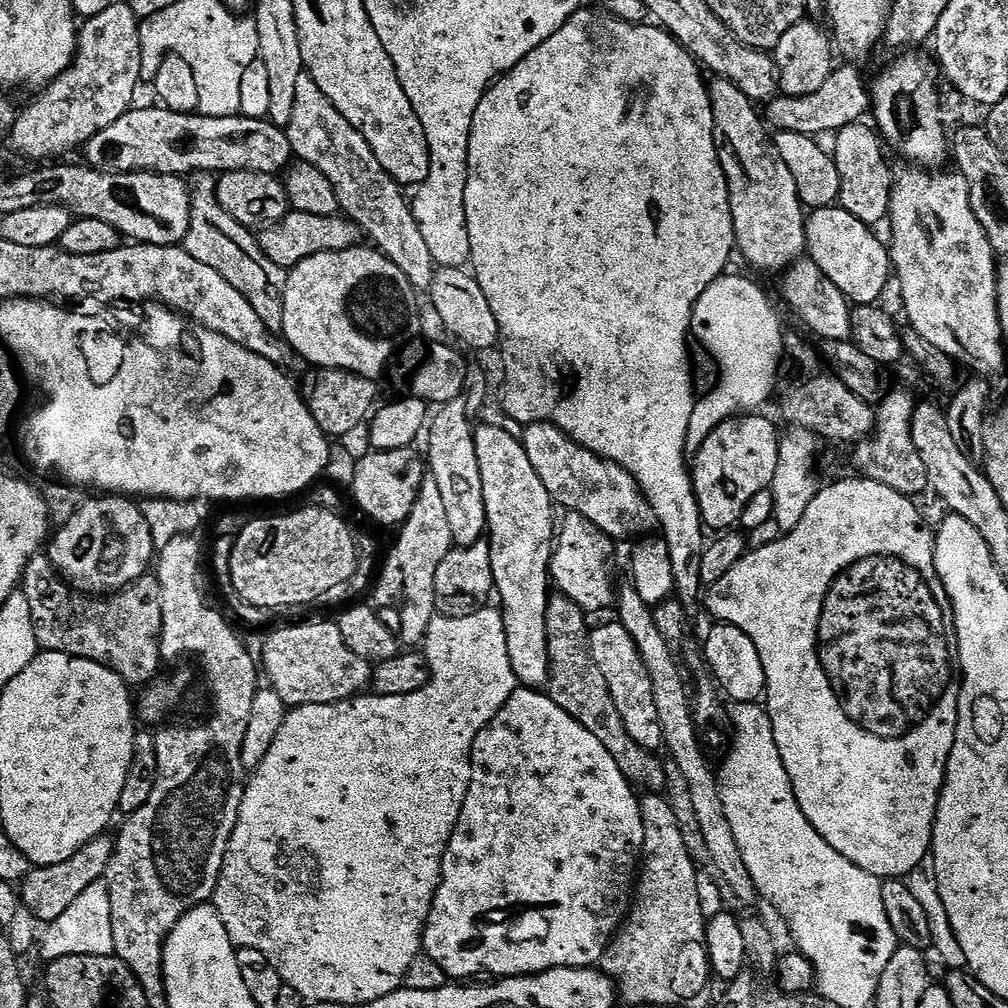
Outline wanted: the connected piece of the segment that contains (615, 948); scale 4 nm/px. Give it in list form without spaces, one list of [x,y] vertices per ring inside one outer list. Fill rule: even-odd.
[[[648,794],[648,797],[643,797],[642,811],[648,829],[646,844],[650,851],[642,864],[638,891],[634,896],[634,911],[627,917],[611,945],[610,970],[617,981],[624,980],[622,996],[630,1003],[680,1006],[680,998],[686,998],[688,990],[693,1001],[702,992],[694,980],[698,978],[694,974],[694,962],[710,960],[708,920],[702,912],[699,898],[702,876],[700,872],[696,873],[696,864],[692,861],[688,840],[680,829],[675,810],[660,794]]]

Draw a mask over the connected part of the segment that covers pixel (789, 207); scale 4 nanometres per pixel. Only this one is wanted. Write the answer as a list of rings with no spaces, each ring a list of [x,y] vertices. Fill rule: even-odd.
[[[726,79],[715,81],[712,93],[712,109],[719,133],[728,139],[748,185],[744,188],[744,201],[734,208],[736,241],[739,255],[748,260],[760,260],[770,271],[787,270],[801,259],[808,247],[806,207],[800,200],[796,173],[788,163],[785,153],[768,137],[765,117],[761,109],[736,84]]]

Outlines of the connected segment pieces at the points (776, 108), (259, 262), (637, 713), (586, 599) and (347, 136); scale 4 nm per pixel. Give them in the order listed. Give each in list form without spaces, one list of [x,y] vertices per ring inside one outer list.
[[[837,67],[822,86],[822,90],[814,90],[814,94],[805,96],[780,94],[767,101],[766,120],[773,129],[776,127],[780,134],[798,132],[804,136],[820,138],[823,132],[835,134],[846,126],[863,121],[867,108],[869,111],[870,88],[869,85],[864,85],[859,70]]]
[[[210,174],[197,177],[198,182],[193,183],[190,195],[192,198],[191,216],[193,221],[190,231],[184,236],[182,247],[194,256],[196,260],[218,270],[222,275],[230,278],[242,278],[252,284],[256,272],[268,272],[272,278],[280,278],[280,274],[270,266],[271,259],[260,245],[259,239],[248,226],[242,224],[228,211],[222,208],[216,194],[217,181]]]
[[[619,622],[598,627],[590,636],[590,654],[593,665],[612,682],[611,697],[614,698],[627,733],[640,747],[651,752],[659,751],[664,743],[660,733],[657,704],[650,698],[650,684],[640,666],[642,655],[631,633]]]
[[[569,511],[562,520],[553,549],[550,578],[560,588],[559,593],[587,613],[600,612],[616,602],[616,592],[610,589],[610,564],[615,543],[580,513]]]
[[[306,80],[306,83],[303,81],[299,85],[290,128],[293,133],[304,132],[312,137],[312,154],[308,156],[311,164],[328,179],[338,178],[336,182],[338,186],[342,186],[342,190],[354,192],[342,194],[339,198],[342,198],[341,202],[346,206],[356,208],[354,214],[358,214],[359,223],[372,223],[366,228],[366,232],[374,238],[373,243],[399,266],[413,288],[422,292],[431,289],[436,265],[422,230],[415,220],[409,199],[406,196],[404,198],[399,184],[386,172],[379,158],[366,145],[358,144],[354,140],[355,129],[321,93],[315,81]]]

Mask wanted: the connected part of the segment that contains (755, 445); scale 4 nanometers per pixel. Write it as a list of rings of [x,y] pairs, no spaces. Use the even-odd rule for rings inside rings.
[[[741,414],[731,420],[722,422],[702,442],[702,446],[695,449],[696,465],[691,465],[692,488],[696,491],[696,501],[700,507],[700,519],[709,529],[732,530],[737,527],[754,494],[765,491],[771,485],[774,474],[780,462],[781,433],[776,433],[776,428],[767,420],[764,414]]]

